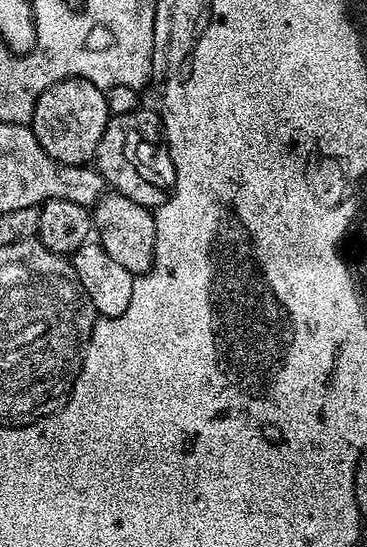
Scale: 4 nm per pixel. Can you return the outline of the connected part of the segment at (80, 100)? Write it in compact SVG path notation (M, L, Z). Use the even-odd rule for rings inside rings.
M62 80L49 86L41 98L37 98L29 127L49 158L62 164L90 165L101 142L101 134L105 134L108 119L104 89L93 86L93 82L88 80Z

